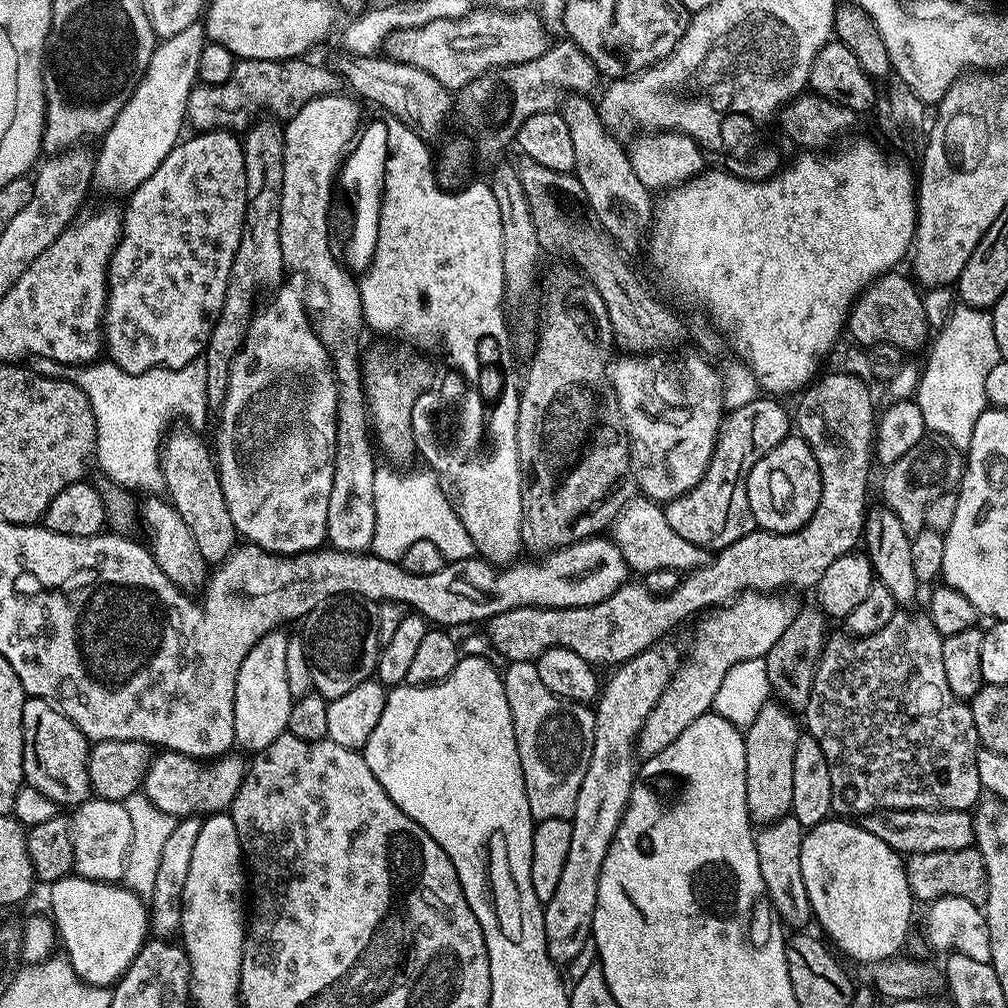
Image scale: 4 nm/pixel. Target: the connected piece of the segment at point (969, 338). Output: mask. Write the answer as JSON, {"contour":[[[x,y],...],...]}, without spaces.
{"contour":[[[960,302],[949,311],[940,332],[931,341],[932,353],[922,364],[920,383],[914,399],[922,410],[925,429],[941,436],[952,448],[967,450],[972,441],[978,418],[989,407],[986,398],[986,378],[996,364],[1001,363],[994,338],[991,311],[969,308]]]}

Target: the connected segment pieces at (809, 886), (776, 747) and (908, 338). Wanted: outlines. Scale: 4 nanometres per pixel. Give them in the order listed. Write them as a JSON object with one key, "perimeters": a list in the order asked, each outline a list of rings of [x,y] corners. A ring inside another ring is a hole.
{"perimeters":[[[[829,818],[816,829],[809,831],[802,846],[802,878],[806,882],[806,894],[810,898],[815,923],[824,927],[823,935],[833,945],[837,944],[848,956],[856,960],[884,962],[904,944],[908,923],[912,920],[914,897],[908,885],[905,861],[886,841],[864,828],[847,824],[847,819]]],[[[765,702],[754,722],[747,727],[744,739],[746,764],[744,765],[744,807],[753,825],[767,826],[784,819],[792,811],[794,798],[794,758],[802,735],[796,725],[797,717],[779,702]]],[[[885,274],[875,282],[868,285],[863,292],[856,298],[856,303],[852,309],[848,311],[848,319],[846,321],[846,332],[853,336],[860,344],[880,344],[885,340],[886,345],[893,349],[898,348],[920,348],[929,343],[930,325],[926,315],[926,304],[920,301],[920,296],[914,289],[908,288],[908,284],[902,277],[897,274]]]]}

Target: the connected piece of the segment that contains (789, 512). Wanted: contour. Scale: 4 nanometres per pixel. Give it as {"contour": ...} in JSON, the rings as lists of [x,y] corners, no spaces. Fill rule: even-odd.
{"contour":[[[789,434],[782,443],[768,449],[757,459],[748,475],[748,497],[752,516],[756,520],[756,528],[777,536],[787,536],[789,532],[797,532],[799,528],[805,528],[818,506],[821,490],[818,462],[810,446],[801,435]]]}

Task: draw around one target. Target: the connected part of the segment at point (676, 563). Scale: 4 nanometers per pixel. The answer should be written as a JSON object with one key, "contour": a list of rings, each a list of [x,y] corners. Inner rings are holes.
{"contour":[[[645,496],[637,497],[628,502],[614,523],[614,540],[626,566],[633,573],[640,573],[640,576],[647,576],[658,569],[689,572],[698,568],[696,560],[692,560],[692,554],[700,548],[682,538],[668,525],[667,513],[659,503]]]}

